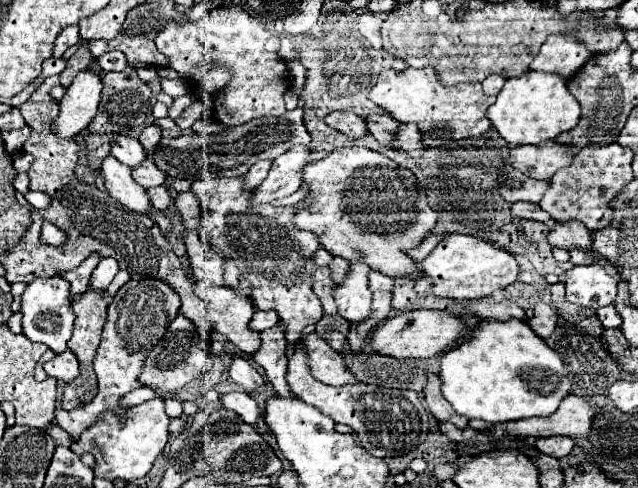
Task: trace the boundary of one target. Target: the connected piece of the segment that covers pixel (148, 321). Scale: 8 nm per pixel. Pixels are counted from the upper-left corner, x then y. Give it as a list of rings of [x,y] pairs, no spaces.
[[[130,278],[114,296],[114,300],[108,306],[107,318],[97,349],[93,367],[98,374],[98,394],[96,398],[86,404],[84,408],[76,410],[56,410],[56,424],[66,430],[72,438],[78,438],[84,428],[88,428],[104,410],[114,410],[118,416],[126,416],[126,410],[120,408],[118,400],[134,390],[140,388],[138,372],[142,370],[144,358],[148,356],[150,348],[162,338],[166,332],[166,326],[178,316],[180,298],[178,294],[160,280],[154,278]]]

